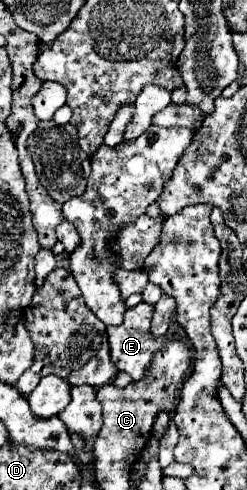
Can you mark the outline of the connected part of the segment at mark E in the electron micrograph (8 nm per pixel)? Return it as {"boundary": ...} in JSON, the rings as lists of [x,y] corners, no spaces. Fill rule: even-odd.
{"boundary":[[[141,302],[133,308],[125,310],[125,320],[119,326],[107,326],[107,336],[109,336],[109,348],[111,348],[111,362],[117,366],[119,372],[131,374],[133,380],[141,380],[153,360],[153,356],[171,340],[179,340],[177,334],[167,332],[163,336],[153,336],[151,334],[151,316],[153,316],[153,306],[147,302]]]}

